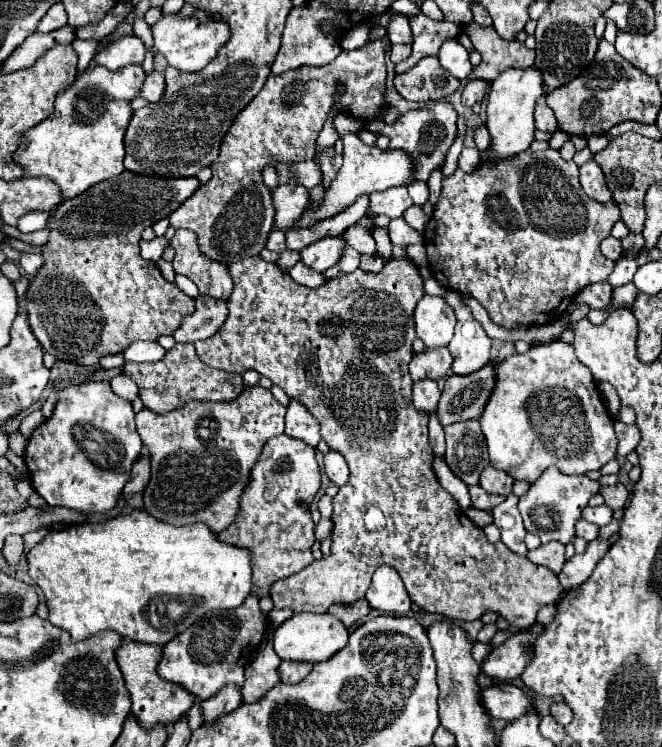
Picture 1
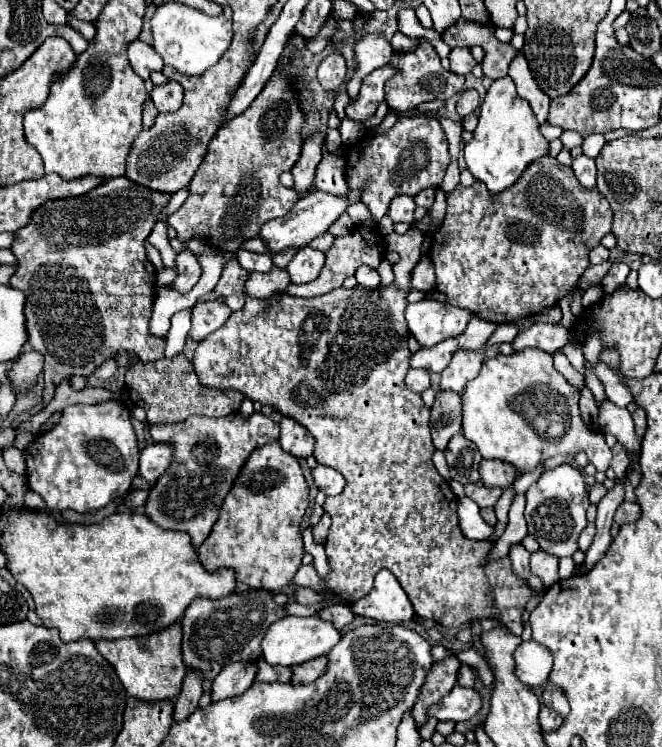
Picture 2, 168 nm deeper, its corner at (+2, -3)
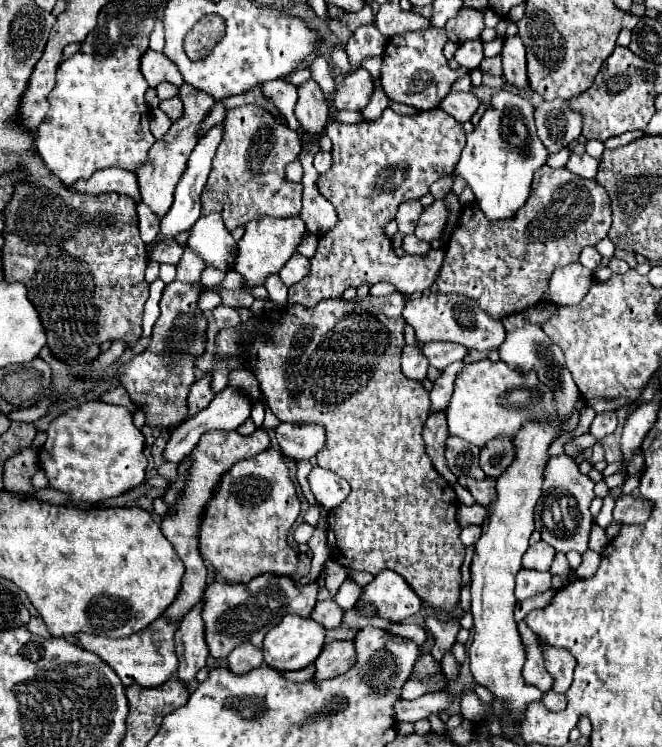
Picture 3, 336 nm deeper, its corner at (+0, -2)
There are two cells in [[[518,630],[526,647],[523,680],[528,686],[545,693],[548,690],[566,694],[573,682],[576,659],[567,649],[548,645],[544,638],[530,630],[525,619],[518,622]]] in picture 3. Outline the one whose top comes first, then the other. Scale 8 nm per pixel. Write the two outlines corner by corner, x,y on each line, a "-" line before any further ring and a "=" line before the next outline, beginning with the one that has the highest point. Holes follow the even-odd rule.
525,619
518,622
518,630
526,647
525,665
522,669
523,680
528,686
538,688
545,693
552,689
554,677
545,668
538,635
530,630
=
538,637
539,647
543,654
545,668
554,677
552,689
559,694
566,694
573,682
576,659
567,649
548,645
544,638

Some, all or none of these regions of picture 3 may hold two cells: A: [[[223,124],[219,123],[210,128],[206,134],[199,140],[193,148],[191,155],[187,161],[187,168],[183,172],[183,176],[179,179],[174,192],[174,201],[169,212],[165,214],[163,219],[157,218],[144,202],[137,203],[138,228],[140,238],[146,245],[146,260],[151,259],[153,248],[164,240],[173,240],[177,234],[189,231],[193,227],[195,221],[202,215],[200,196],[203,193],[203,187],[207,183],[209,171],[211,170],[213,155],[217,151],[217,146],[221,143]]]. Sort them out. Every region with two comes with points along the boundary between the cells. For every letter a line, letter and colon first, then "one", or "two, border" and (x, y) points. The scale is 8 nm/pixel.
A: two, border (161, 219), (158, 232), (146, 245)

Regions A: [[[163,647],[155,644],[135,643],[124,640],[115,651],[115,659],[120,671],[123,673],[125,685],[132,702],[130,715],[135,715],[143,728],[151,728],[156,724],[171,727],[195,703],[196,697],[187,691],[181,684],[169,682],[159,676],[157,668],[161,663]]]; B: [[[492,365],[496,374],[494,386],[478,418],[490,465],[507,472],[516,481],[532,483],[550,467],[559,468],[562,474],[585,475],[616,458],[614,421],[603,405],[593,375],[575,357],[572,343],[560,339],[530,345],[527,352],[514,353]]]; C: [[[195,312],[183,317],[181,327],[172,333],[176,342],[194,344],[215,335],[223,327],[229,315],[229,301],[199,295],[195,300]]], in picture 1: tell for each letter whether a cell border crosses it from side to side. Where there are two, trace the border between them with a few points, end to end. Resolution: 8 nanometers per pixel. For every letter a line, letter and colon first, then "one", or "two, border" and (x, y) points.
A: one
B: one
C: one

